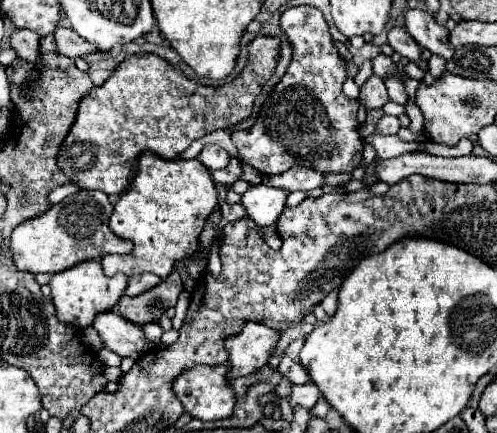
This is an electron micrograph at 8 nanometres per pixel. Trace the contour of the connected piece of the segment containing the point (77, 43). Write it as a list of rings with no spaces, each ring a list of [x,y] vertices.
[[[58,27],[54,31],[56,35],[56,45],[58,45],[58,51],[66,57],[86,57],[86,55],[92,55],[92,53],[98,53],[96,47],[92,43],[88,43],[86,39],[82,39],[76,31],[72,29],[64,29],[64,27]]]

